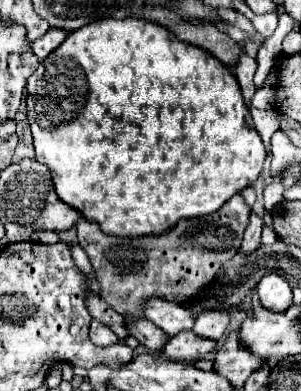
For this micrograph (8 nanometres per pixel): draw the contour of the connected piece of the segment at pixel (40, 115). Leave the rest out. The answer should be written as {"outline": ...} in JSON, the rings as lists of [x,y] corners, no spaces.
{"outline":[[[128,16],[124,20],[98,20],[98,24],[86,24],[86,28],[78,28],[78,32],[70,32],[66,40],[48,54],[38,70],[28,78],[28,124],[34,136],[36,160],[50,168],[56,194],[66,204],[74,206],[82,212],[86,220],[94,220],[100,224],[102,232],[114,236],[144,236],[144,234],[160,234],[174,226],[180,218],[206,216],[216,212],[230,196],[238,194],[246,186],[254,184],[262,164],[266,160],[266,148],[260,134],[254,128],[250,110],[246,108],[240,92],[240,84],[220,60],[214,60],[210,52],[202,52],[202,48],[192,48],[192,44],[182,44],[182,40],[174,40],[166,28],[154,24],[146,18]]]}

